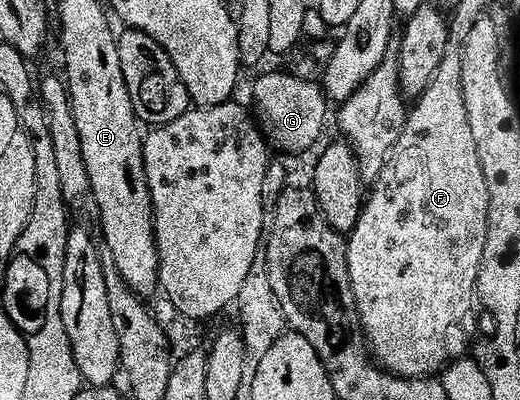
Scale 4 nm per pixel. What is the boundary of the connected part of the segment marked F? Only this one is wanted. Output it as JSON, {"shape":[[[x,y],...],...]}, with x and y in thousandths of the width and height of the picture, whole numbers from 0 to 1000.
{"shape":[[[867,118],[860,138],[852,138],[852,158],[844,158],[844,178],[837,178],[831,208],[821,228],[812,233],[802,263],[792,265],[785,285],[779,323],[763,350],[763,370],[756,375],[740,425],[725,445],[708,485],[702,523],[694,533],[683,578],[669,585],[667,620],[671,628],[671,685],[675,718],[687,760],[685,790],[694,793],[702,810],[698,838],[706,850],[713,890],[731,920],[760,943],[781,943],[787,953],[833,948],[863,920],[873,903],[885,903],[910,863],[910,840],[917,833],[917,773],[921,783],[921,745],[917,740],[917,700],[929,658],[929,628],[937,618],[937,578],[940,575],[940,470],[929,438],[929,418],[921,398],[921,378],[913,368],[913,338],[906,338],[906,298],[898,298],[898,258],[890,238],[890,148],[888,125]]]}

